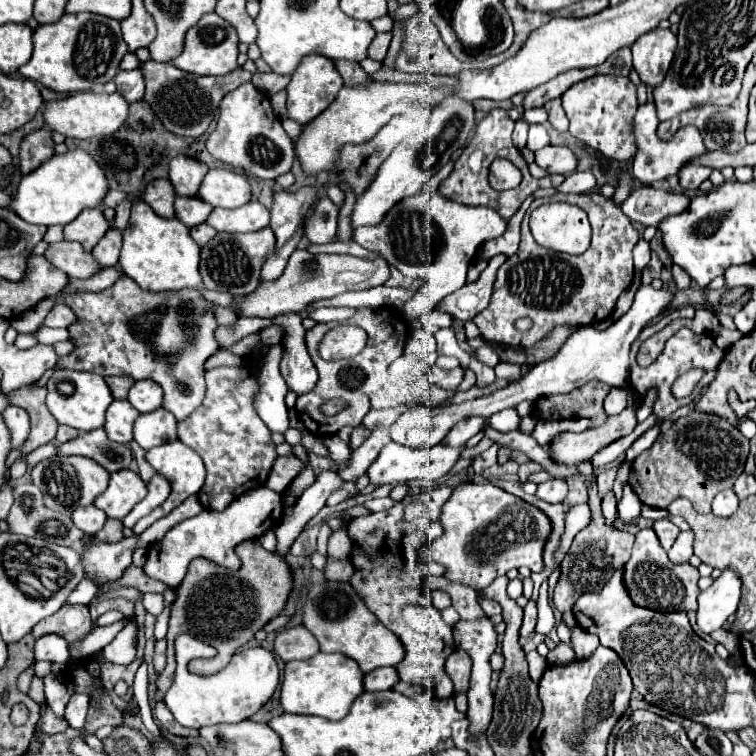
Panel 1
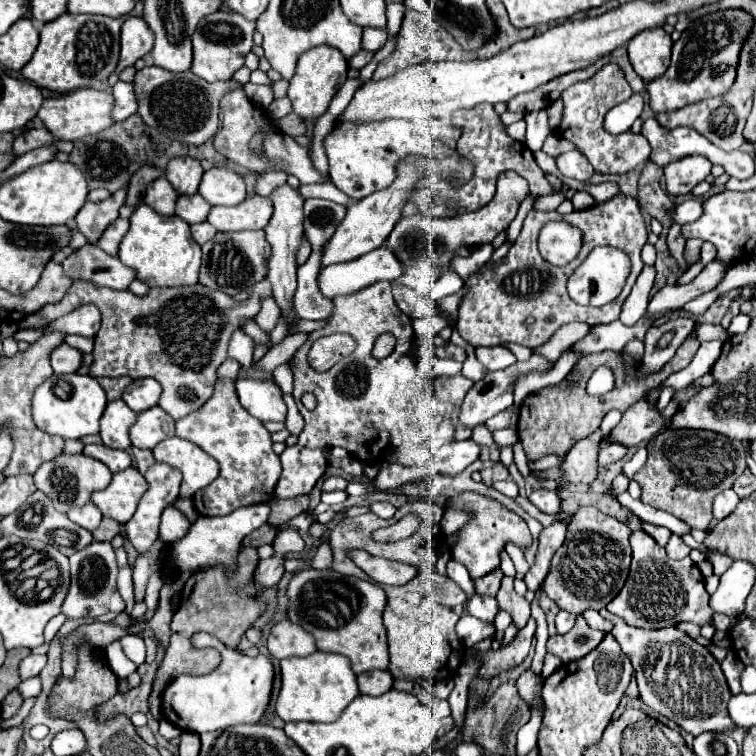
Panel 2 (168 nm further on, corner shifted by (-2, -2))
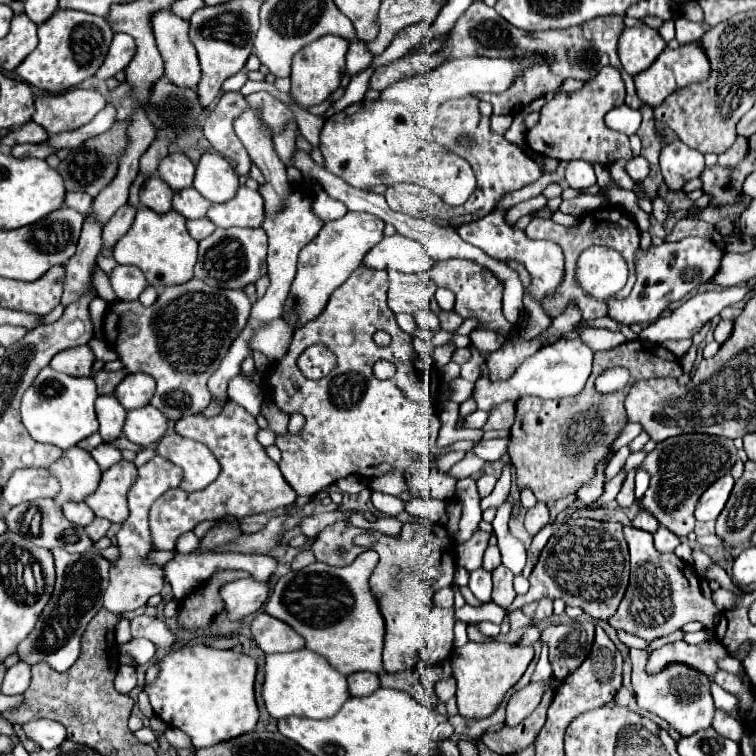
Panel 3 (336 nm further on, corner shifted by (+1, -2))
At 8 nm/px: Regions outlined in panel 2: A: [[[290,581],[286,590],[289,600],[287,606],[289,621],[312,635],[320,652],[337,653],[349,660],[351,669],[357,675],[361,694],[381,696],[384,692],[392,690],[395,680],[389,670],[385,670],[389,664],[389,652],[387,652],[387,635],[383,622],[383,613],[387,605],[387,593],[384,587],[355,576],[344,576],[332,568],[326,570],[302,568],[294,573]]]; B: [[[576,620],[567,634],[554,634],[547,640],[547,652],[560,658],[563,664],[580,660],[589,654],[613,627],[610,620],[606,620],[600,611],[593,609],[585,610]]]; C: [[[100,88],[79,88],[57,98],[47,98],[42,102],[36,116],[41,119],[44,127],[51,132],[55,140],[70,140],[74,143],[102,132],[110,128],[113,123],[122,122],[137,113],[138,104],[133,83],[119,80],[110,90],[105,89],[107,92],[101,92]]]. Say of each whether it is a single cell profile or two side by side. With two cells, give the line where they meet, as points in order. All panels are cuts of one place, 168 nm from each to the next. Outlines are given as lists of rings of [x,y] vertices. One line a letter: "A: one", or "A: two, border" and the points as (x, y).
A: two, border (384, 670), (371, 669), (357, 675)
B: two, border (582, 614), (583, 619), (590, 627), (604, 633)
C: two, border (110, 89), (113, 98), (110, 118), (114, 122)

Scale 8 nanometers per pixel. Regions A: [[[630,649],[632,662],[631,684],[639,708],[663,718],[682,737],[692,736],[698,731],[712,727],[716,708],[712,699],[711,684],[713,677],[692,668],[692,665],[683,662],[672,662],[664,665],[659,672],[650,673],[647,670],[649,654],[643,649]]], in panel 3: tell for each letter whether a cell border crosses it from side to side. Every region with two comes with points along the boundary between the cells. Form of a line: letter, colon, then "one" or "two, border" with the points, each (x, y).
A: one

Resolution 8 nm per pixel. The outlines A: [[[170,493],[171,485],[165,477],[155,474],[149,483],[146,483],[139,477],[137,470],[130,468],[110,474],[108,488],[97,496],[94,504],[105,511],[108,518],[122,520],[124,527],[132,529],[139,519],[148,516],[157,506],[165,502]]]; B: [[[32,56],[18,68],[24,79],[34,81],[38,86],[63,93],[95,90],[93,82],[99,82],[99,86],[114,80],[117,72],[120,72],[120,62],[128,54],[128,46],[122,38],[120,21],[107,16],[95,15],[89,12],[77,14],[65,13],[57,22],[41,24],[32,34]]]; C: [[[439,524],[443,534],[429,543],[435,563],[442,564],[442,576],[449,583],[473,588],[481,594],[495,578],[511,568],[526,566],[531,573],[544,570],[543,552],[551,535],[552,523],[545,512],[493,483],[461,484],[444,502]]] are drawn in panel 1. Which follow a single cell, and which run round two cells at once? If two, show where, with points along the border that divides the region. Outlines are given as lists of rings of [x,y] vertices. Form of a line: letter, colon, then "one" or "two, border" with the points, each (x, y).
A: two, border (146, 483), (147, 492), (143, 499), (122, 519)
B: one
C: one

